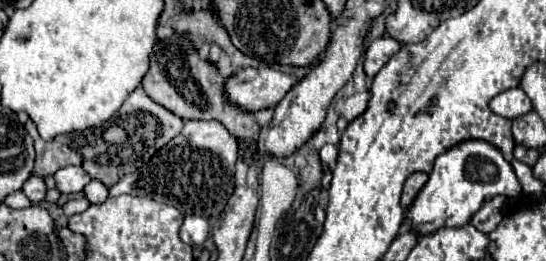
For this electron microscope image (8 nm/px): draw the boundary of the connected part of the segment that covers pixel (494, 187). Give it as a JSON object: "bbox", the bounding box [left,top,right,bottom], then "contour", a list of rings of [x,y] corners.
{"bbox":[408,139,522,235],"contour":[[[468,139],[436,157],[428,183],[408,209],[408,219],[418,235],[432,233],[438,227],[462,227],[488,199],[496,195],[518,197],[518,193],[522,193],[518,177],[500,149],[482,139]]]}

